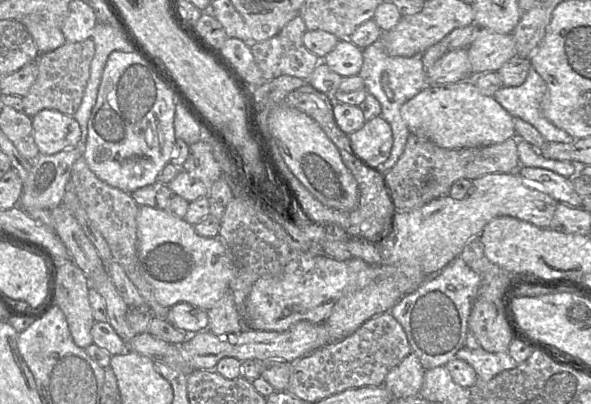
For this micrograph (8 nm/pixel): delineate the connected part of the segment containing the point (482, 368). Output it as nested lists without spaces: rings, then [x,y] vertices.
[[[461,348],[456,357],[467,362],[476,371],[478,380],[488,383],[492,378],[505,370],[517,367],[517,363],[508,352],[489,353],[482,348]]]

